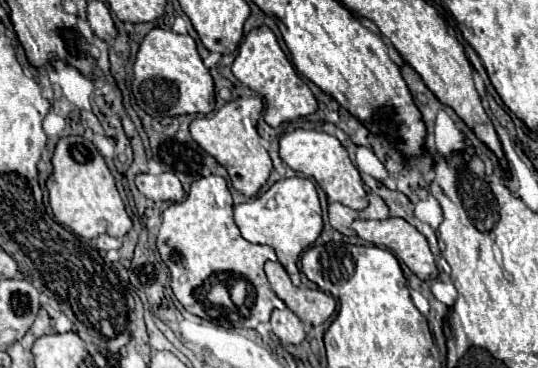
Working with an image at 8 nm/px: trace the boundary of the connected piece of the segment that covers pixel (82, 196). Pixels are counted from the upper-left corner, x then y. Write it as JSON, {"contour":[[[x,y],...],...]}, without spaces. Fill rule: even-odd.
{"contour":[[[78,135],[62,137],[56,143],[52,165],[54,175],[46,181],[46,187],[56,222],[86,239],[98,237],[102,233],[120,239],[132,229],[132,219],[124,209],[116,181],[92,141]]]}

